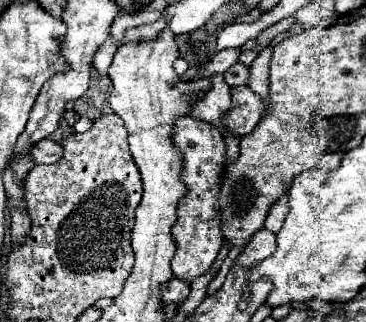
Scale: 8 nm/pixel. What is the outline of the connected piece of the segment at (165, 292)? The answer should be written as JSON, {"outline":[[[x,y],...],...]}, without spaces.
{"outline":[[[171,278],[171,282],[167,282],[167,286],[163,286],[163,290],[159,292],[161,292],[163,304],[181,304],[189,294],[189,284],[179,278]]]}

